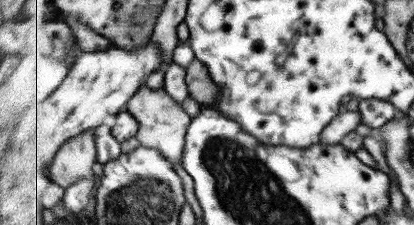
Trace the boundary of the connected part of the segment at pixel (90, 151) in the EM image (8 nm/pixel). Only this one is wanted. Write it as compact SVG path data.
M96 128L90 129L66 142L52 163L52 178L57 192L74 185L82 178L94 178L94 163L97 161Z

